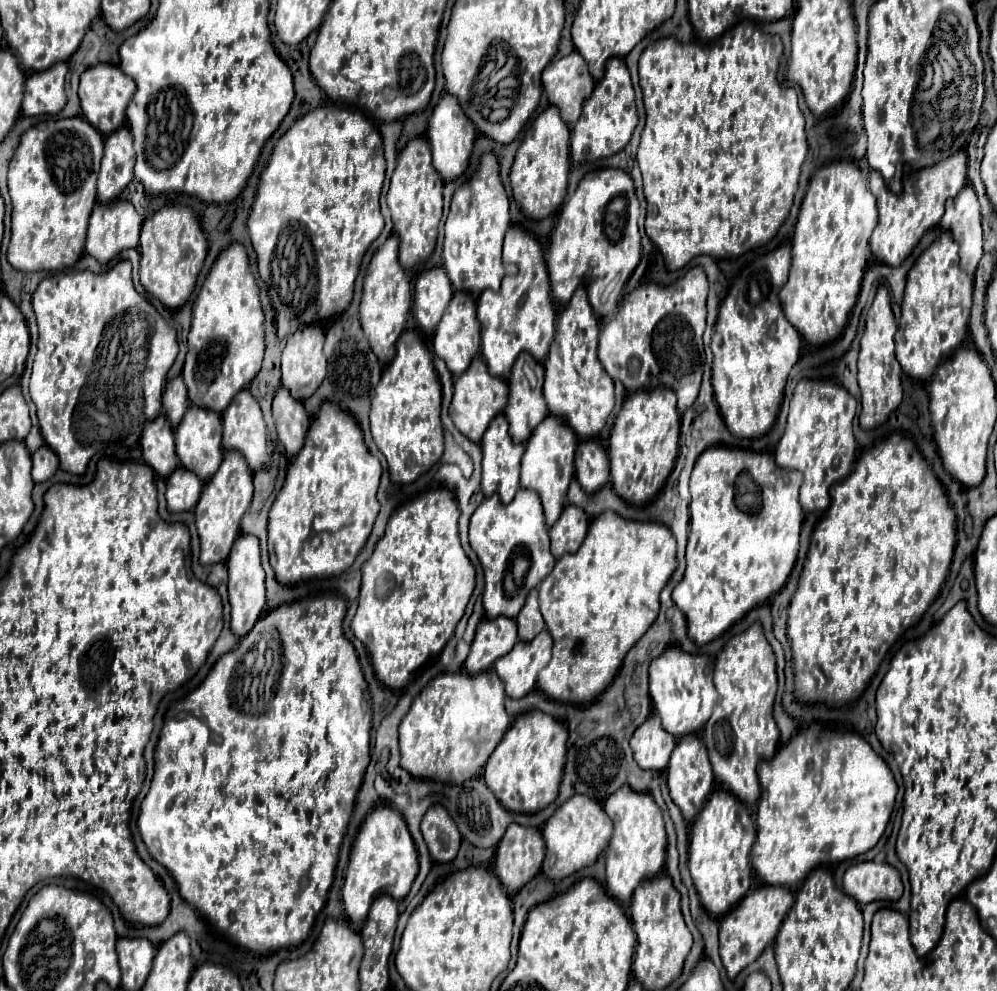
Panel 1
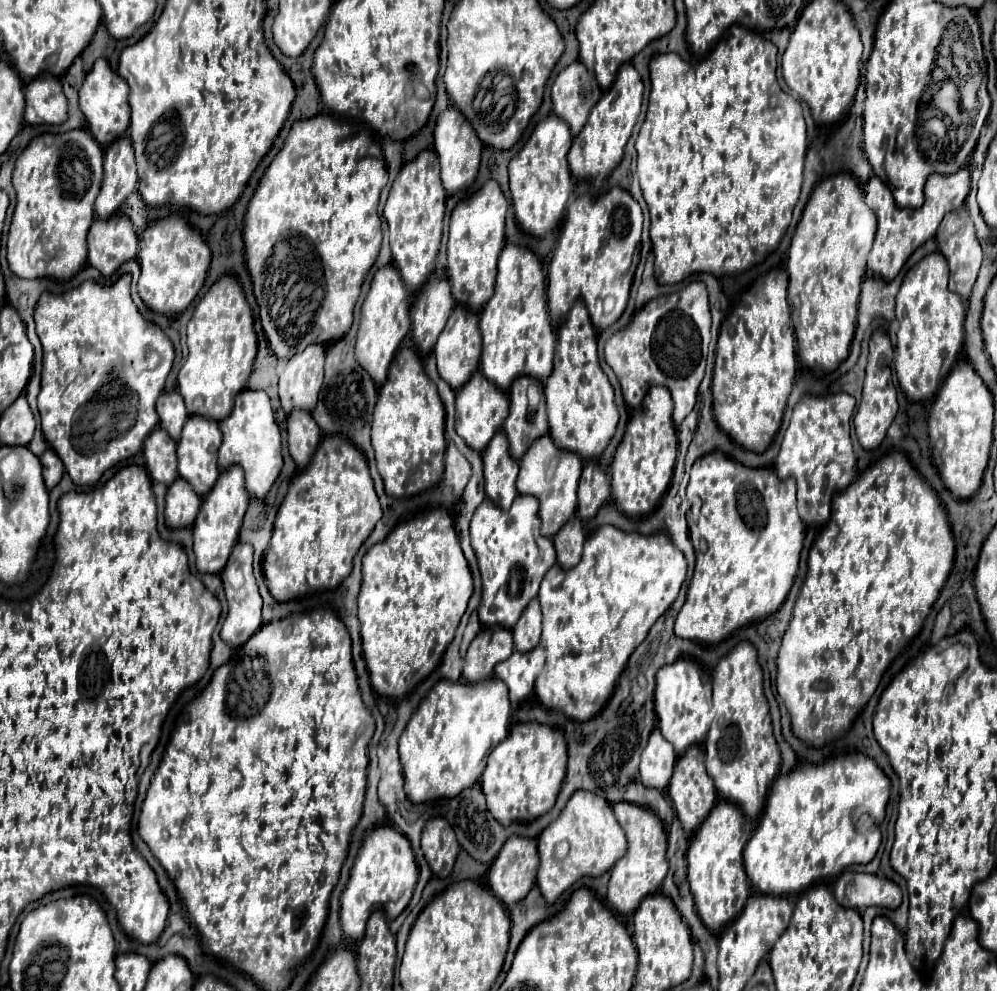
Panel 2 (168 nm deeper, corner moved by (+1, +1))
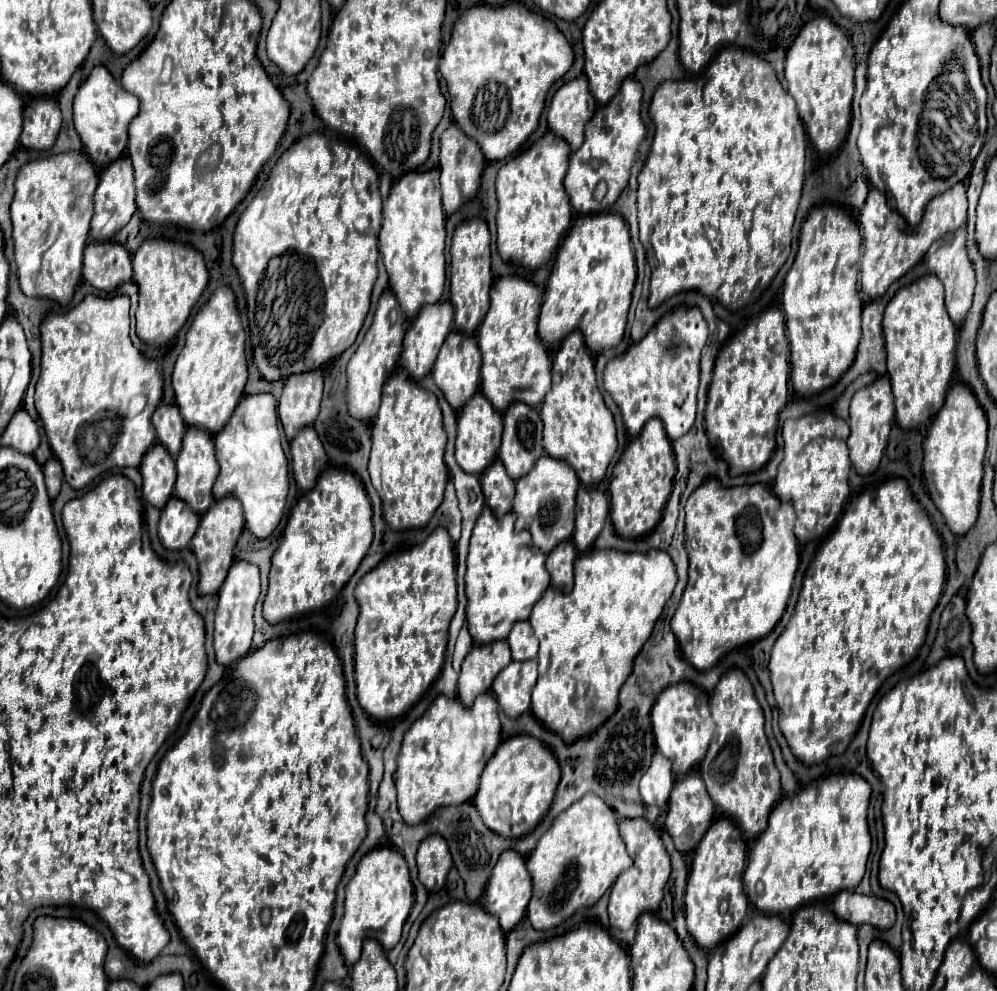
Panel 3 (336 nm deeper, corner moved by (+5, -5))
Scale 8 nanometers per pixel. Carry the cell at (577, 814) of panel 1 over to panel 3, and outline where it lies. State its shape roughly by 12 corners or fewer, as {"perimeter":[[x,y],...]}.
{"perimeter":[[594,793],[526,857],[528,919],[548,931],[630,867],[618,815]]}

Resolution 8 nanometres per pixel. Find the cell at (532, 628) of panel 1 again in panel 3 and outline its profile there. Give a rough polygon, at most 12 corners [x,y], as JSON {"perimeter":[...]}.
{"perimeter":[[528,621],[514,623],[508,645],[514,661],[530,661],[538,639]]}

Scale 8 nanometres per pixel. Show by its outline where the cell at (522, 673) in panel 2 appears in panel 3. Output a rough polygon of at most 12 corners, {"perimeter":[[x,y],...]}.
{"perimeter":[[512,661],[492,691],[516,719],[530,707],[538,663]]}

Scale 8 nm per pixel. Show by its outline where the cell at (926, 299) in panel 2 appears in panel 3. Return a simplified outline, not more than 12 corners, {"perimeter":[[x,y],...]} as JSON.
{"perimeter":[[934,275],[882,319],[902,429],[926,425],[954,373],[956,327]]}

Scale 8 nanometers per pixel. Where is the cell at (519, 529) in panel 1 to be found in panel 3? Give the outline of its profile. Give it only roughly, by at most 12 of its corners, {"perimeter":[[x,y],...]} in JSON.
{"perimeter":[[514,513],[472,531],[466,623],[506,639],[550,587],[546,555]]}

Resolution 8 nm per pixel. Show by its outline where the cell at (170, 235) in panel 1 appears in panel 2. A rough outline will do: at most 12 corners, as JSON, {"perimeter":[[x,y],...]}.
{"perimeter":[[180,215],[140,235],[138,295],[178,315],[204,285],[210,249]]}

